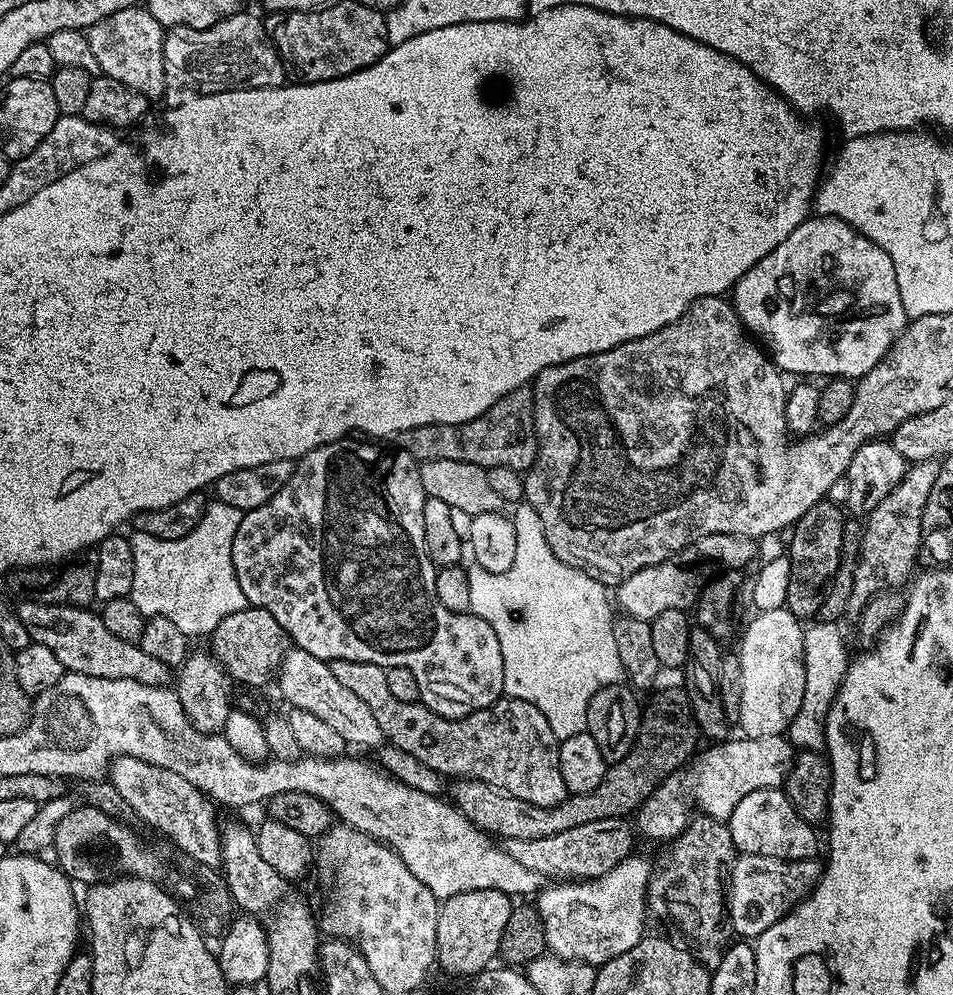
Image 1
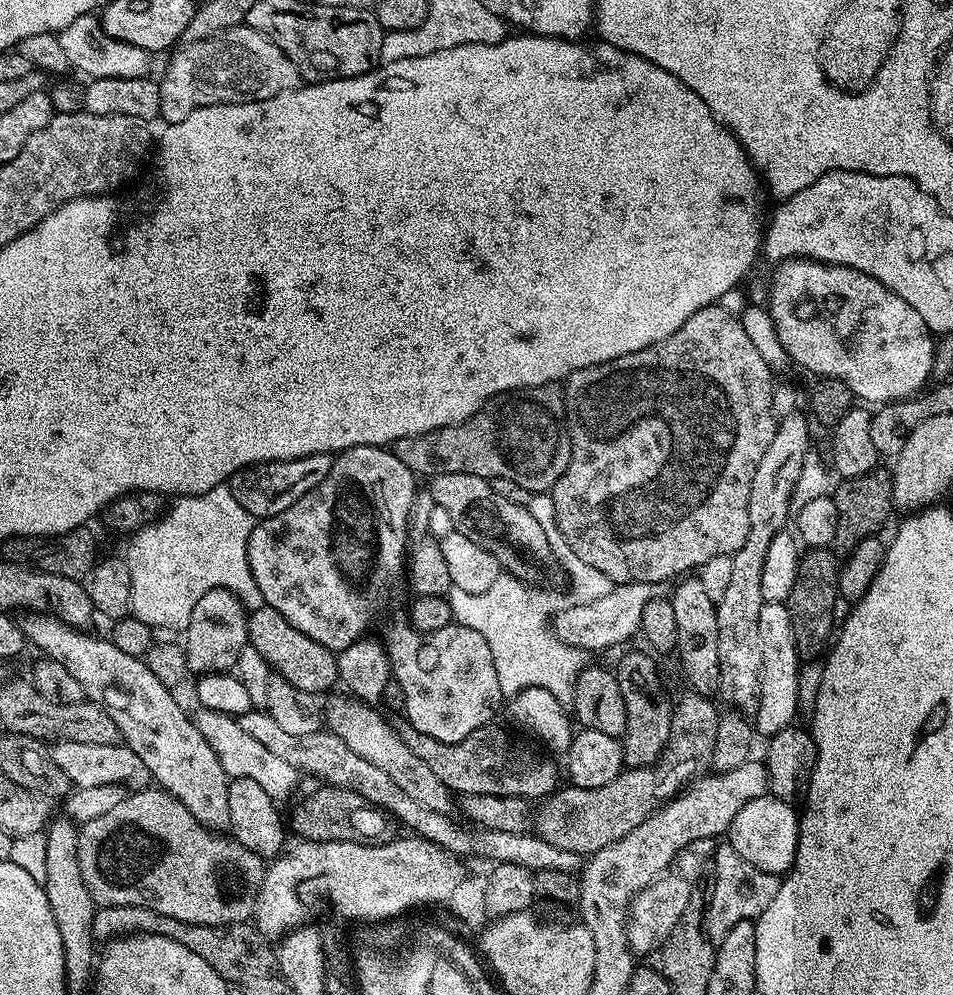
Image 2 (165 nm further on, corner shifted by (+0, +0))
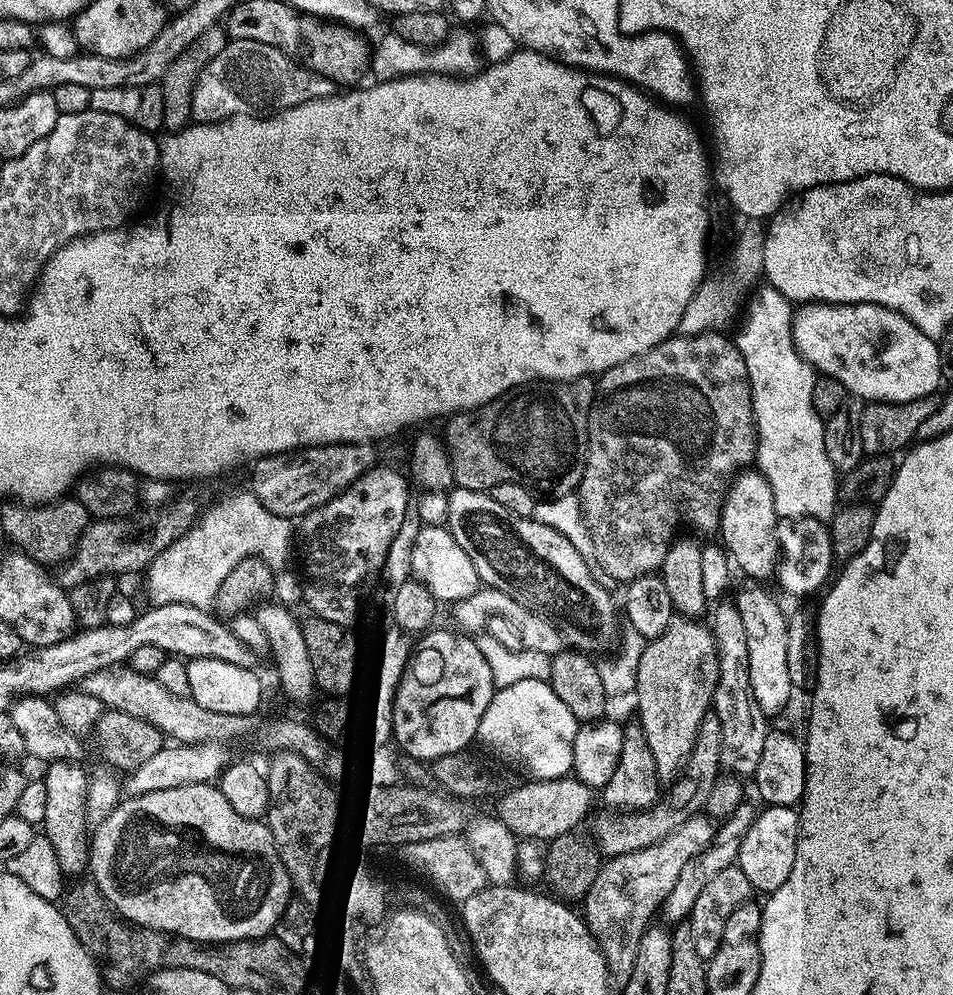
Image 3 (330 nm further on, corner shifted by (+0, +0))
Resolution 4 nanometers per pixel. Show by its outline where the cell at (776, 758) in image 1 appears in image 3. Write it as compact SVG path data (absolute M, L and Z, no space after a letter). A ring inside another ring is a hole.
M697 814L657 844L637 852L613 856L601 863L598 878L594 878L594 886L590 886L584 900L588 910L586 923L593 930L609 928L608 937L603 937L602 947L613 965L632 965L638 942L644 929L649 927L651 920L648 919L674 890L674 882L678 882L678 874L682 874L682 866L686 866L686 862L693 860L700 852L705 852L713 840L713 821L707 815Z

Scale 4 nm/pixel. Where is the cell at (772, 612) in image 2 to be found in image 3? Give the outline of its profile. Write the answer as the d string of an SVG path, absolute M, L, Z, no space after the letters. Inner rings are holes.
M748 582L734 597L734 603L746 630L746 647L750 650L750 690L762 714L775 718L794 696L790 666L786 662L788 619L786 612L770 593L756 582Z

